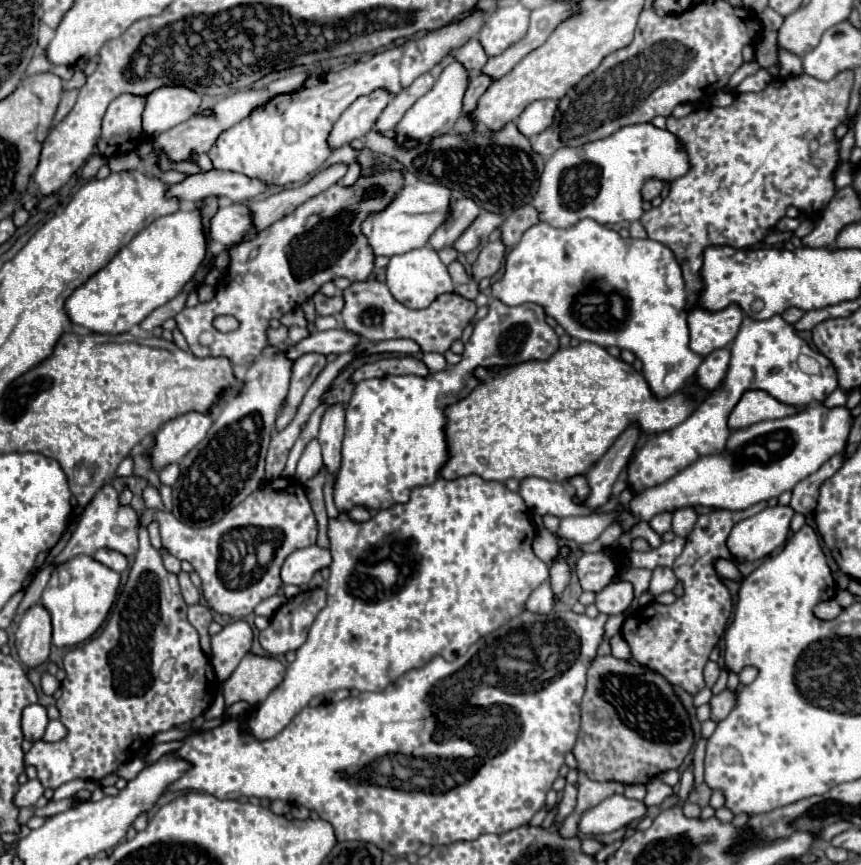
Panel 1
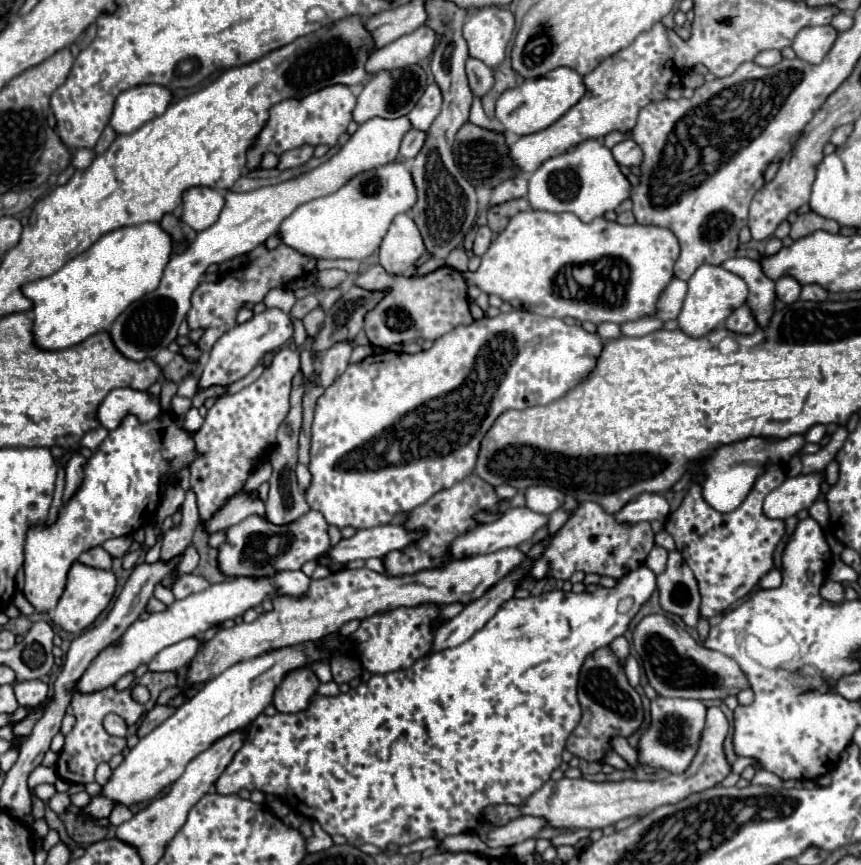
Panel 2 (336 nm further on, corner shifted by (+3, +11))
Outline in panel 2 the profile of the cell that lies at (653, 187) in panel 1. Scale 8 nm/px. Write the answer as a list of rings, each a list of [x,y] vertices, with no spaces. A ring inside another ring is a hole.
[[[626,139],[626,141],[620,141],[620,143],[616,143],[612,147],[612,157],[616,159],[616,163],[626,165],[626,167],[640,165],[640,161],[642,161],[642,149],[632,139]]]

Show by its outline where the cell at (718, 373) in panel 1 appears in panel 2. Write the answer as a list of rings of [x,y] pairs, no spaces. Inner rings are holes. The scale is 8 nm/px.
[[[744,303],[740,309],[736,309],[728,321],[726,321],[726,329],[734,331],[734,333],[754,333],[758,329],[758,323],[752,315],[752,309],[748,307],[748,303]]]

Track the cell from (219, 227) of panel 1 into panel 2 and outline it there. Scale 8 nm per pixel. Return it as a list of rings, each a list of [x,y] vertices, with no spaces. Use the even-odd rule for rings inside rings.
[[[190,187],[182,195],[180,219],[194,231],[208,229],[224,207],[224,195],[210,187]]]

